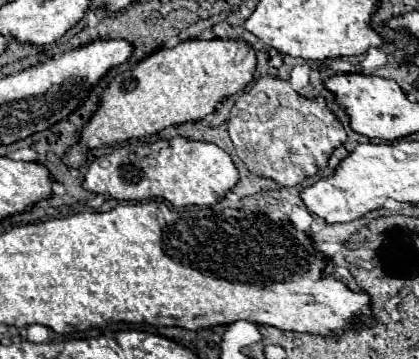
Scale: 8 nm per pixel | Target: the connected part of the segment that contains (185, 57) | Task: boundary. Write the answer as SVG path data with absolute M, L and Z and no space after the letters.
M185 39L169 49L159 49L153 55L139 61L135 67L119 73L113 83L105 89L101 95L101 103L97 113L91 117L91 121L83 127L81 133L81 145L87 143L89 137L97 137L103 145L123 143L129 139L141 139L149 135L157 135L161 129L171 125L181 125L187 121L201 121L203 117L211 115L217 107L217 103L223 97L235 95L243 91L251 81L255 73L255 49L245 43L243 39Z

